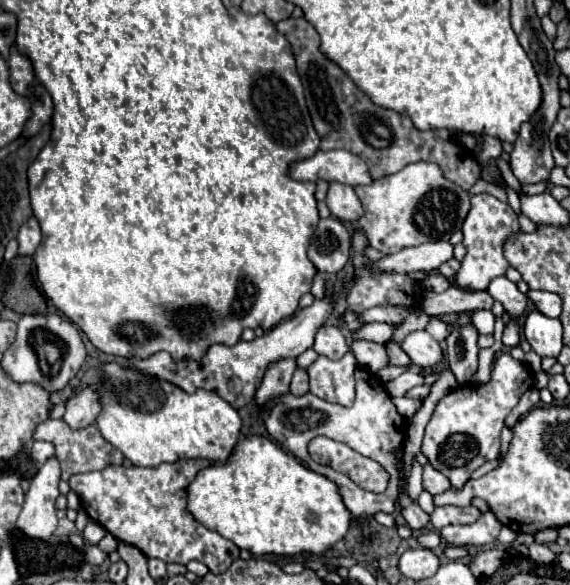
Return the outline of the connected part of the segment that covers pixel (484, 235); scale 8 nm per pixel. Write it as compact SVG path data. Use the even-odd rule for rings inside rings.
M475 195L471 197L471 209L467 213L467 219L463 223L463 245L467 249L465 259L461 261L459 271L455 273L455 287L461 287L465 291L485 291L489 287L489 283L495 277L505 275L507 271L507 259L503 257L503 243L505 239L519 231L519 223L517 223L517 213L509 207L509 203L501 203L499 199L495 199L493 195Z

